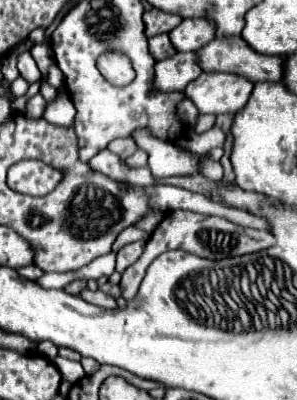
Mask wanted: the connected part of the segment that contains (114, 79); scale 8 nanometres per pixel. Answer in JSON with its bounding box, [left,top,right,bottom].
[97,50,135,86]

